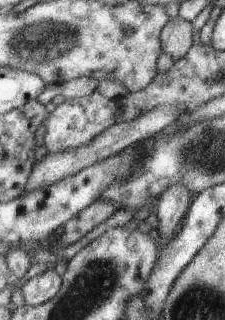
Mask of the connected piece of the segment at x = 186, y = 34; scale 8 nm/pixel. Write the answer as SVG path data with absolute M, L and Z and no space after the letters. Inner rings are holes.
M179 16L170 18L163 26L159 34L160 47L163 53L168 54L174 60L179 60L187 54L193 44L193 29L191 22L183 20Z

